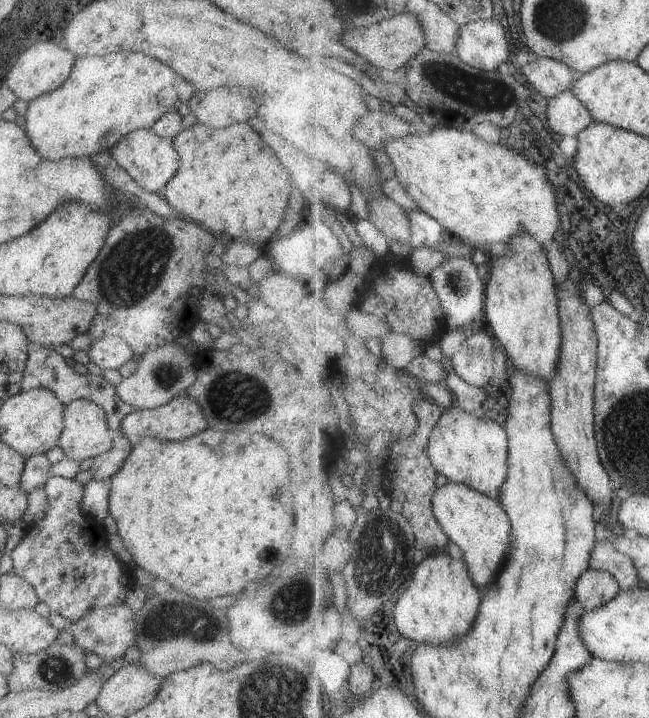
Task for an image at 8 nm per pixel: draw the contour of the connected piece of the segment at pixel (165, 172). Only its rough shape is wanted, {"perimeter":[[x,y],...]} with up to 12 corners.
{"perimeter":[[133,130],[112,157],[142,188],[164,191],[180,168],[173,140]]}

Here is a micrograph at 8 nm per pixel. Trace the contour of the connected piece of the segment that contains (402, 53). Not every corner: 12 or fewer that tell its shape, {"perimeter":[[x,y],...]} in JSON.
{"perimeter":[[406,12],[348,30],[346,44],[396,71],[428,47],[424,22]]}

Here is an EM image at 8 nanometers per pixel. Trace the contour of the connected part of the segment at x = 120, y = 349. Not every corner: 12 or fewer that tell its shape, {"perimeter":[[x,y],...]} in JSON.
{"perimeter":[[120,337],[95,340],[89,360],[101,369],[118,370],[134,356]]}

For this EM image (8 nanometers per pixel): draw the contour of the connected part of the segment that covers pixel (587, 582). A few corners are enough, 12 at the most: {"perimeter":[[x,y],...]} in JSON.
{"perimeter":[[592,567],[576,600],[590,613],[623,592],[612,572]]}

